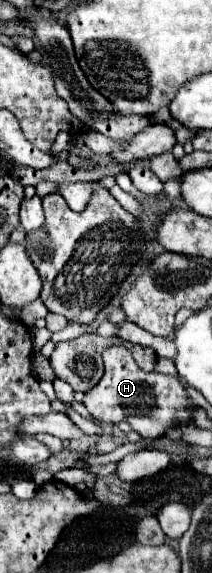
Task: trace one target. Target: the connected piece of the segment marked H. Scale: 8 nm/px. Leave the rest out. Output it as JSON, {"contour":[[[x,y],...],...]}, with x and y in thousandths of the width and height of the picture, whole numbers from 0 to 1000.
{"contour":[[[575,602],[509,606],[481,618],[481,628],[500,640],[491,658],[396,693],[396,707],[443,731],[509,738],[604,735],[623,752],[660,756],[670,766],[745,766],[802,745],[906,735],[915,700],[849,661],[736,647],[670,647],[623,627],[623,616]]]}

